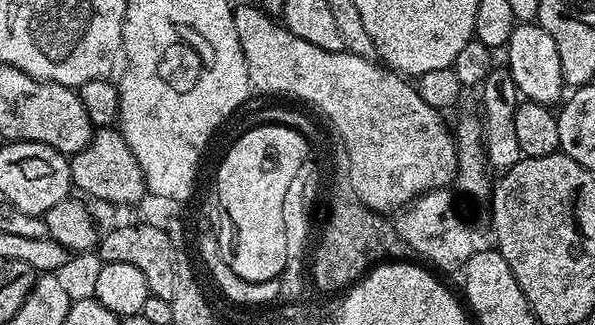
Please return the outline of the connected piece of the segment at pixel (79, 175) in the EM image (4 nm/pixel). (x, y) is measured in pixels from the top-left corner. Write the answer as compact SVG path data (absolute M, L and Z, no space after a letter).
M117 129L94 130L90 143L78 155L72 156L69 178L76 190L78 187L86 191L81 192L86 196L94 195L105 203L137 203L147 195L143 169L139 169L139 161L135 161L127 141Z

